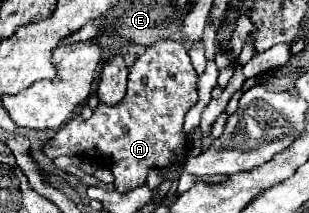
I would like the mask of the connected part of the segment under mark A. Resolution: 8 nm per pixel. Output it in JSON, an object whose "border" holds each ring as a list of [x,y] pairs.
{"border":[[[159,41],[157,45],[153,45],[151,49],[147,49],[131,67],[129,71],[129,85],[127,85],[127,93],[123,97],[123,101],[115,107],[107,107],[105,103],[99,103],[99,107],[93,111],[91,119],[83,121],[81,117],[71,119],[61,131],[57,131],[57,135],[45,145],[45,155],[55,159],[59,155],[87,155],[91,159],[99,159],[97,155],[105,153],[111,155],[111,171],[115,175],[113,185],[119,191],[127,191],[133,189],[137,185],[145,183],[145,177],[151,169],[155,167],[165,167],[169,163],[183,163],[185,155],[187,155],[187,147],[181,145],[183,141],[183,119],[185,113],[199,101],[197,95],[197,73],[191,65],[191,59],[185,51],[185,47],[181,43],[175,41]]]}

